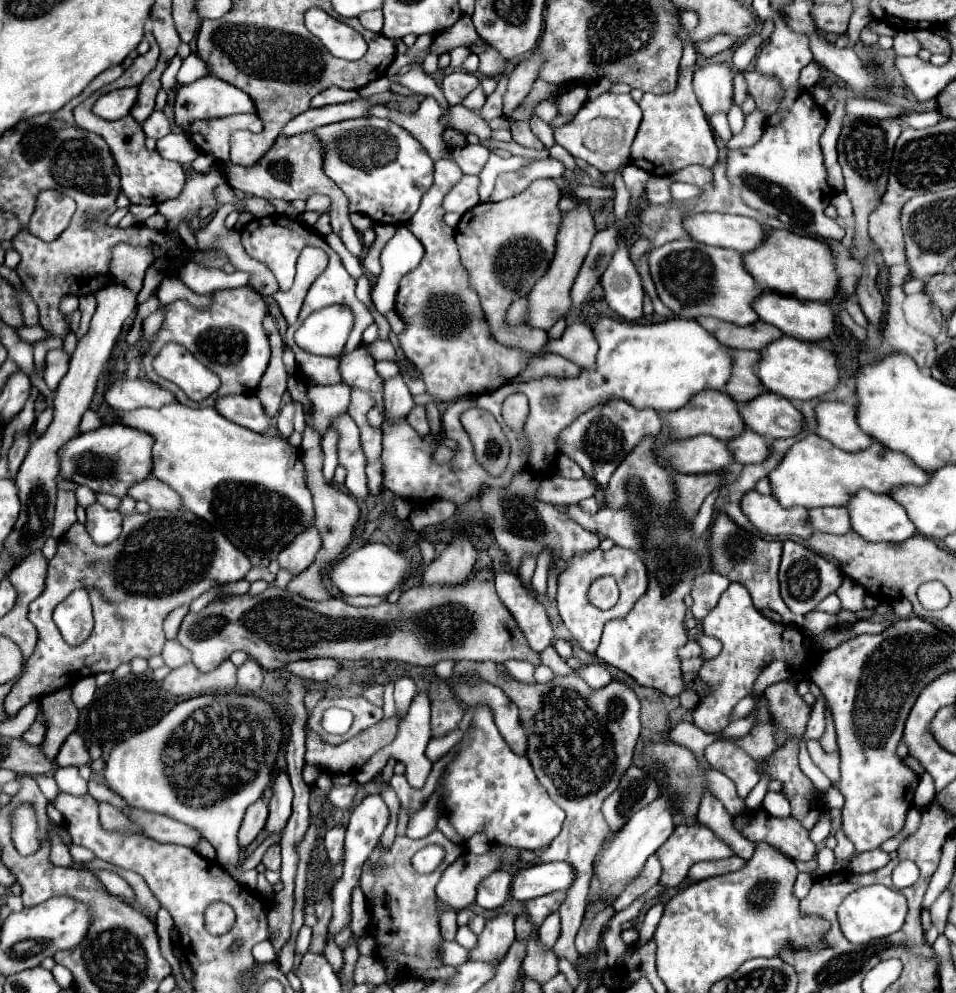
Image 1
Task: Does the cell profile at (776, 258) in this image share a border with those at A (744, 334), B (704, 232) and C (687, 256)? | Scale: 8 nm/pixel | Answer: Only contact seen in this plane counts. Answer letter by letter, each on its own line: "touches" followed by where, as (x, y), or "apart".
A: apart
B: touches (758, 246)
C: touches (749, 273)

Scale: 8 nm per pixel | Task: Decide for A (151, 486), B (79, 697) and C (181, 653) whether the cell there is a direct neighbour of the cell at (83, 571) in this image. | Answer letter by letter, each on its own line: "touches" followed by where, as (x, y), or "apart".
A: touches (166, 509)
B: touches (80, 678)
C: touches (163, 646)

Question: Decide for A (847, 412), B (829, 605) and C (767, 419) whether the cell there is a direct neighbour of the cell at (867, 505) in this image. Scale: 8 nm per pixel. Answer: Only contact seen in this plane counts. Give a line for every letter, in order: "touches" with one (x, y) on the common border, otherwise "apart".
A: apart
B: apart
C: apart

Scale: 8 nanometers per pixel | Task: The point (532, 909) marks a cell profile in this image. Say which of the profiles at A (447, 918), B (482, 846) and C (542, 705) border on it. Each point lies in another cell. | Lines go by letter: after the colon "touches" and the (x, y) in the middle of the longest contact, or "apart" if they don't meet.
A: apart
B: apart
C: touches (562, 902)

